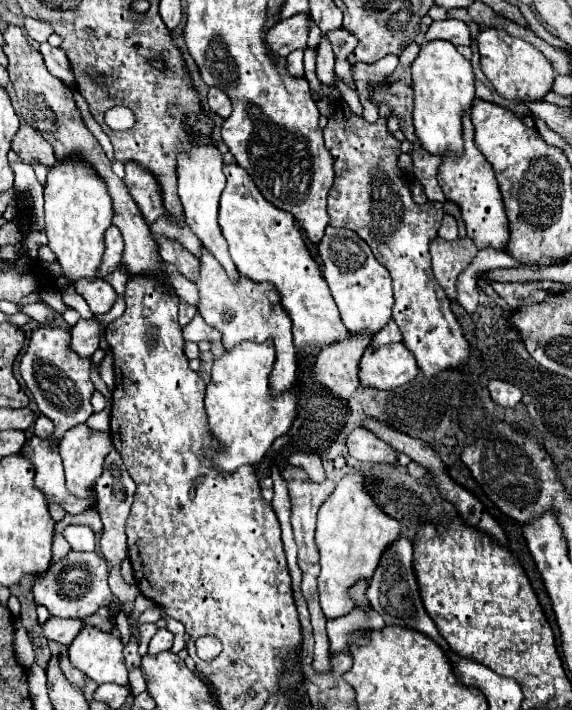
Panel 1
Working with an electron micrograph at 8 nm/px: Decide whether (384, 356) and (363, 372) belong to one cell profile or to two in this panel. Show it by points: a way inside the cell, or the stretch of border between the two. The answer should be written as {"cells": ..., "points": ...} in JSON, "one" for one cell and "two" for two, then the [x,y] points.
{"cells":"one","points":[[375,361]]}

